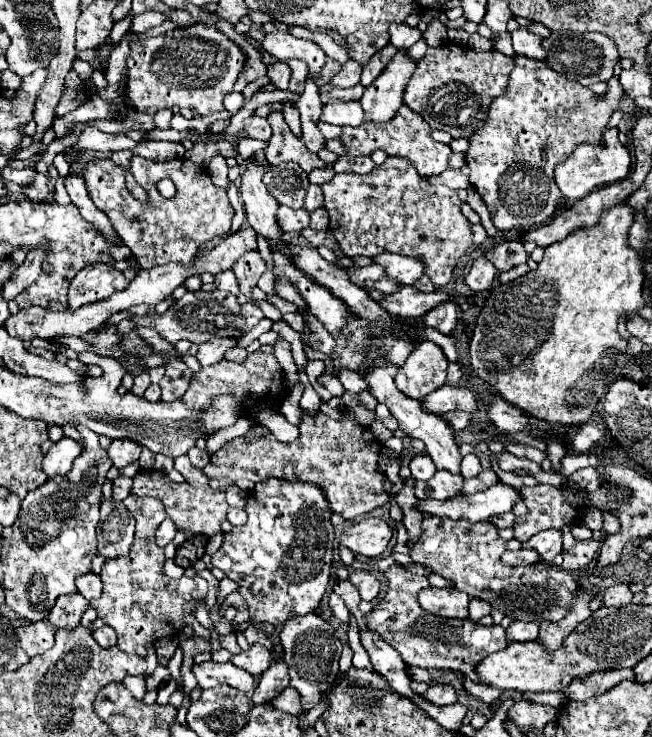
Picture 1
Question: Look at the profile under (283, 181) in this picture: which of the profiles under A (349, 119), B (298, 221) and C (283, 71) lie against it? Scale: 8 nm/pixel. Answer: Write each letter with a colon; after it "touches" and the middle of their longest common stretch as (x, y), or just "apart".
A: apart
B: touches (290, 207)
C: apart

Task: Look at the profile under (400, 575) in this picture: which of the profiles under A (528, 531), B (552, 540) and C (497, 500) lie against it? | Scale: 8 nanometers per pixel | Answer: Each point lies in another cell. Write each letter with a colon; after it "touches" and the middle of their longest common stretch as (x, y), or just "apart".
A: apart
B: apart
C: apart

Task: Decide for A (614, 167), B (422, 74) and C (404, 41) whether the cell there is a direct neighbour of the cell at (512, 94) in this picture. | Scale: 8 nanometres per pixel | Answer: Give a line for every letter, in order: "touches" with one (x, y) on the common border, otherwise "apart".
A: touches (565, 158)
B: touches (495, 98)
C: apart

